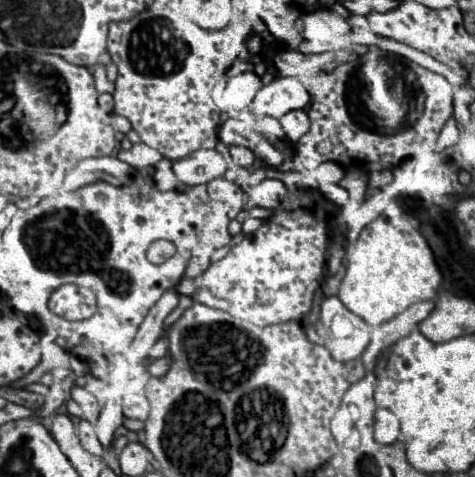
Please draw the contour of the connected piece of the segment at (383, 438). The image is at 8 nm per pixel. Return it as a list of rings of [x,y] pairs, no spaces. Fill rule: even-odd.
[[[379,408],[375,412],[375,440],[379,444],[393,444],[401,438],[401,430],[399,430],[399,420],[393,412]]]

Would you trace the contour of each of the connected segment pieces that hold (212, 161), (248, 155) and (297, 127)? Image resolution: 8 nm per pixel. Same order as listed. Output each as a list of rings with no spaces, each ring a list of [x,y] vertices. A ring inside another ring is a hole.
[[[197,150],[189,154],[187,158],[173,162],[175,176],[185,186],[197,186],[207,184],[213,178],[221,178],[227,170],[227,162],[217,150]]]
[[[231,146],[229,148],[229,154],[231,154],[231,160],[243,168],[249,168],[253,162],[255,162],[255,154],[251,150],[245,150],[241,146]]]
[[[291,110],[281,116],[281,126],[291,142],[297,142],[309,130],[309,116],[305,110]]]

